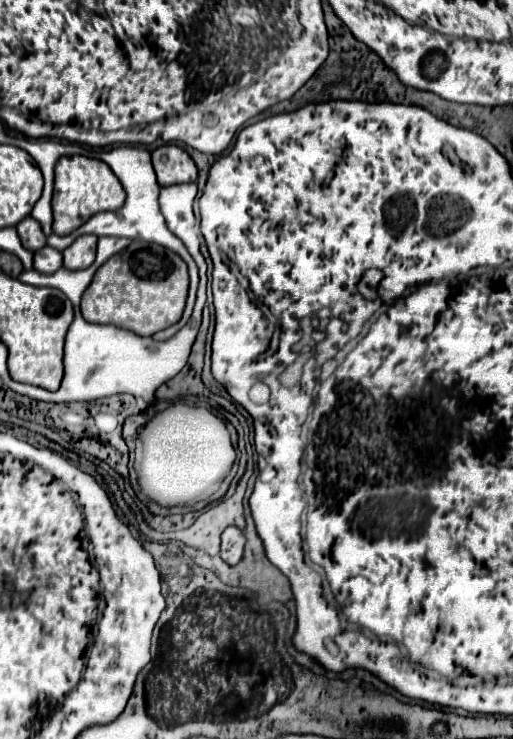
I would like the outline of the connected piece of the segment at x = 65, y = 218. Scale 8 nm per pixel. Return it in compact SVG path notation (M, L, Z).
M64 156L56 164L56 182L54 182L54 198L52 198L52 210L54 210L54 234L70 234L72 230L80 228L88 218L92 218L98 212L106 210L118 210L124 204L124 188L110 170L110 166L96 158L86 156Z

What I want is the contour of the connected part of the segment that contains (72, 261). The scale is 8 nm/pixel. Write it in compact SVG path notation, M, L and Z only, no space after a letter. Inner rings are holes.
M92 234L76 238L74 244L62 252L64 254L64 266L68 270L88 268L96 258L96 242L98 242L98 238Z

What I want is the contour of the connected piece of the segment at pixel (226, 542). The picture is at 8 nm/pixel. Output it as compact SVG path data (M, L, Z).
M230 526L222 534L222 546L220 546L220 558L228 564L234 566L240 562L244 550L244 532L240 528Z

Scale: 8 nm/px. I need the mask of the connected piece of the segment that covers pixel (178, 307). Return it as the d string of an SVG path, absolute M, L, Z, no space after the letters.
M134 240L126 250L100 266L84 292L80 310L88 322L114 324L140 336L152 336L182 318L186 296L188 266L182 258L164 246Z

